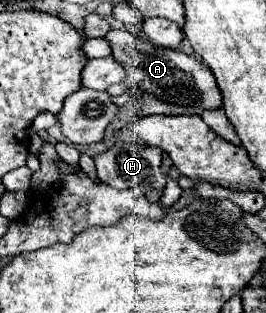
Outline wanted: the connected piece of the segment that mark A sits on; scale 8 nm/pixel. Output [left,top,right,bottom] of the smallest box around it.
[104,29,222,109]

